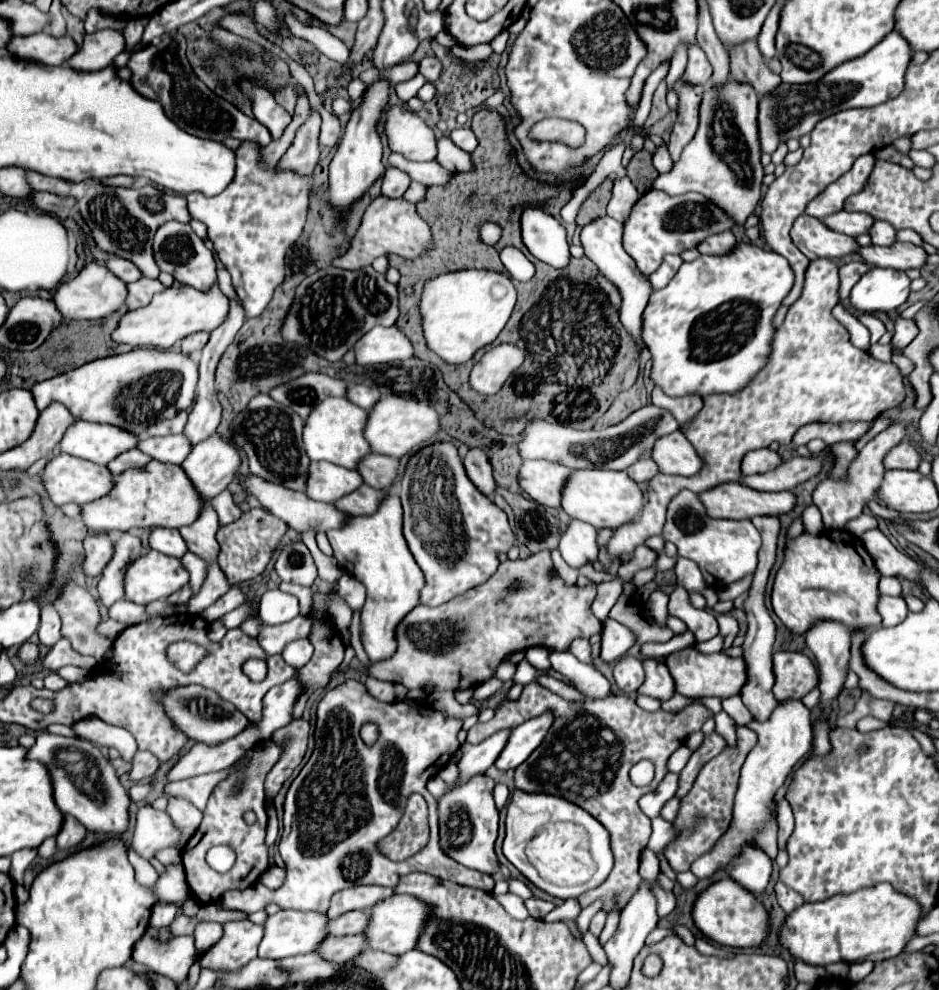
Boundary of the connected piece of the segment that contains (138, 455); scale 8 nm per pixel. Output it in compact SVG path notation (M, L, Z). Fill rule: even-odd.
M134 449L134 451L126 451L126 453L118 455L118 459L110 461L106 467L112 473L120 473L120 471L126 471L126 469L138 469L138 467L146 465L148 461L150 461L148 455L144 455L142 451L136 451Z

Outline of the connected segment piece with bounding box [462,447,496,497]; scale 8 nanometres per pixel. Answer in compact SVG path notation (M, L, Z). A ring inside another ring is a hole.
M470 447L470 451L466 453L464 461L464 469L466 475L470 477L470 481L488 497L492 497L492 493L496 491L496 483L492 477L492 467L488 463L488 457L482 449L478 447Z

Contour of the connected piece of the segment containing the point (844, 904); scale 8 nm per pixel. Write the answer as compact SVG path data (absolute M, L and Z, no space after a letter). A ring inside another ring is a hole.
M878 883L874 887L868 889L860 889L854 893L846 893L846 895L834 895L828 897L824 901L818 903L804 903L798 909L794 909L782 923L778 939L780 945L794 957L800 959L808 965L830 965L830 963L838 963L838 961L846 961L846 963L854 963L854 961L862 961L868 959L866 955L876 955L874 961L882 959L892 959L896 955L902 953L904 945L914 937L914 929L916 923L920 921L920 907L912 897L906 897L902 893L896 893L892 889L892 885L888 883Z

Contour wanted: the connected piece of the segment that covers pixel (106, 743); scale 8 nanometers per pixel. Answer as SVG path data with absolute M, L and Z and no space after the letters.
M86 717L78 723L74 723L72 731L74 731L76 737L88 739L90 743L94 743L98 747L118 749L124 761L132 761L134 753L138 751L136 741L130 733L126 733L124 729L116 729L116 727L100 721L98 717Z

